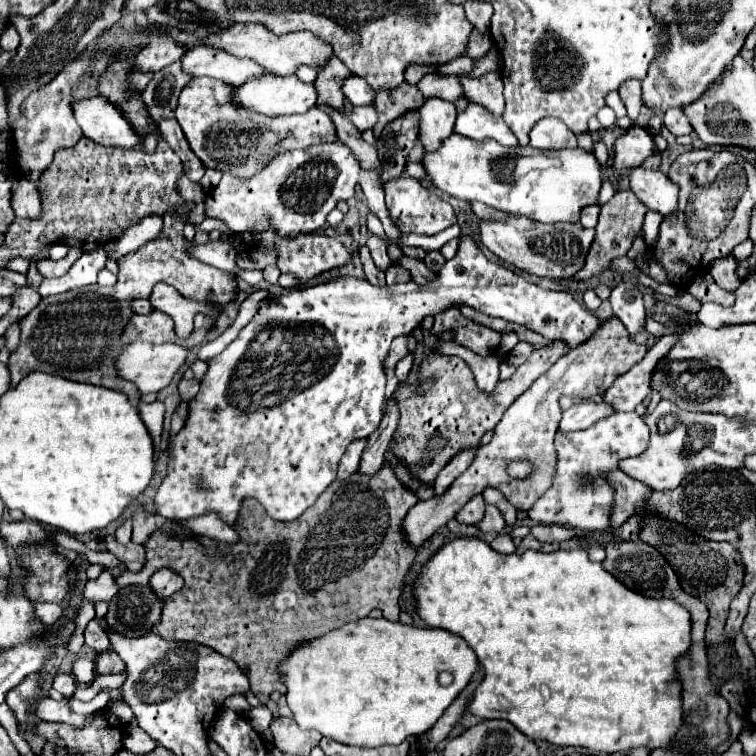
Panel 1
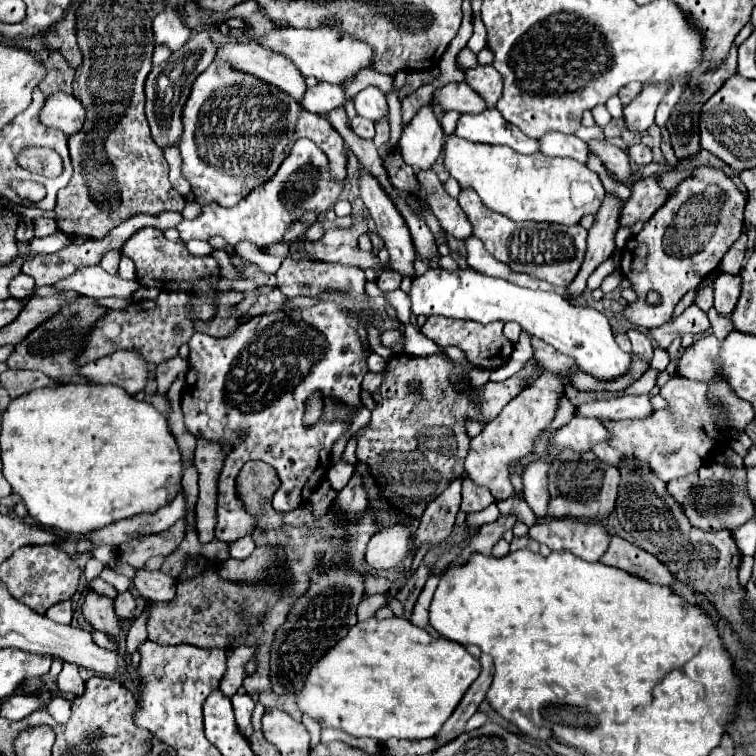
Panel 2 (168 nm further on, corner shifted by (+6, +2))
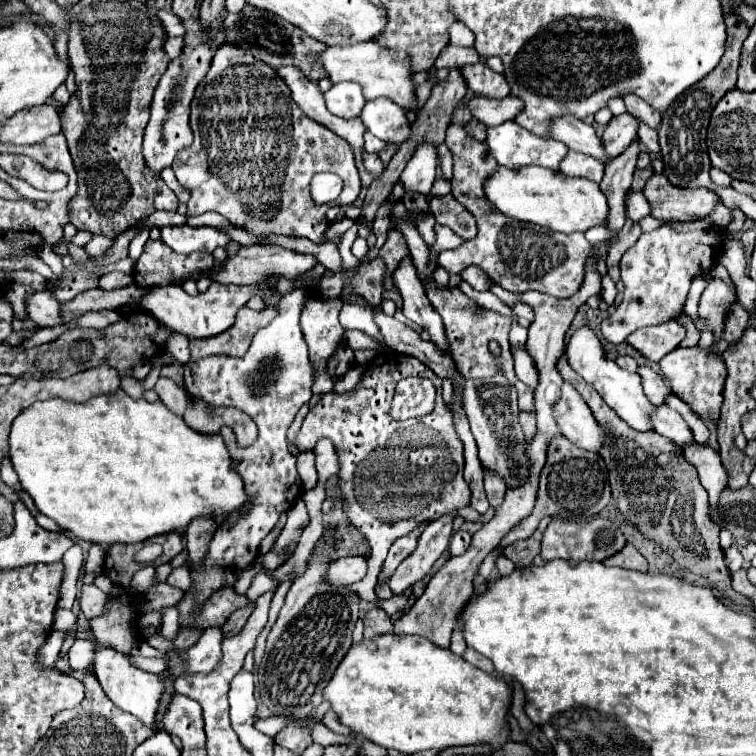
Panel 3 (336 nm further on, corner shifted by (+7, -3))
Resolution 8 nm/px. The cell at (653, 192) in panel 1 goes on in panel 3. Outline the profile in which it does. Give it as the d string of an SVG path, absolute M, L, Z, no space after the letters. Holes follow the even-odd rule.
M561 117L561 121L557 121L557 125L553 125L553 139L567 143L569 149L573 149L573 151L595 157L603 165L607 165L611 161L597 131L591 125L583 123L581 119Z

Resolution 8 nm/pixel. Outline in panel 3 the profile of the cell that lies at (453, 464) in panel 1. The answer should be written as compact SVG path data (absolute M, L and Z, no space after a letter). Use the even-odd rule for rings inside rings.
M447 513L445 517L431 521L423 529L415 551L397 567L395 575L389 581L389 589L395 595L401 595L405 589L409 589L415 581L423 579L431 571L433 563L449 547L449 539L453 535L453 519L455 515Z

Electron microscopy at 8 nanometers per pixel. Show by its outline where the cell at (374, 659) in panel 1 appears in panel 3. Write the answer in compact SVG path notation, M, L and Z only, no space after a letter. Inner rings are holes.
M379 635L375 639L363 639L351 645L337 671L323 689L323 699L331 703L339 723L351 727L353 733L405 755L413 755L425 749L447 749L455 745L473 745L487 741L497 747L507 741L507 707L511 703L509 687L503 679L497 679L449 649L431 645L419 635Z

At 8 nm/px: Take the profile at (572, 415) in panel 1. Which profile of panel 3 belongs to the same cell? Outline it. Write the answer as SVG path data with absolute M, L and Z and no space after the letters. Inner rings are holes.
M655 405L653 413L649 413L649 423L655 433L675 441L681 447L693 441L693 433L687 427L687 423L683 421L683 417L667 405Z

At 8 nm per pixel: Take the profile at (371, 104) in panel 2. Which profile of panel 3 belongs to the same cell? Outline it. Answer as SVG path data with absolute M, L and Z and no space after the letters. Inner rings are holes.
M385 97L367 101L359 117L365 129L387 143L403 143L409 137L411 129L405 111Z

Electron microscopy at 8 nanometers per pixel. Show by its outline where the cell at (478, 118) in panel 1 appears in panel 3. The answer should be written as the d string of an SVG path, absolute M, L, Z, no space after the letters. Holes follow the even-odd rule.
M505 121L497 127L487 127L487 137L485 137L485 145L489 149L489 153L497 159L499 165L509 165L509 167L521 167L521 165L541 165L541 167L549 167L549 169L557 169L561 157L565 157L565 153L569 151L569 147L561 141L555 139L541 139L541 137L533 137L533 133L529 133L527 129L521 129L515 121Z

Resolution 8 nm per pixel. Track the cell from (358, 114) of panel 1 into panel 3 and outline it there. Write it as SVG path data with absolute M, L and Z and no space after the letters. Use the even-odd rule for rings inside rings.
M369 131L365 133L365 149L367 149L369 153L379 153L379 151L383 151L385 147L387 147L387 143L385 143L385 141L381 141L381 139L373 137Z

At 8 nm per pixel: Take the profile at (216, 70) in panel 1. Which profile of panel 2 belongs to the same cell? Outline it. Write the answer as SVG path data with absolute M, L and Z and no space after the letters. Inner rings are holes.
M256 42L226 44L218 46L216 60L228 62L240 72L248 72L268 84L274 84L276 88L282 88L292 98L302 102L306 82L302 74L294 68L294 64L290 64L290 60L286 60L286 56L278 52L270 52L268 48L262 48Z

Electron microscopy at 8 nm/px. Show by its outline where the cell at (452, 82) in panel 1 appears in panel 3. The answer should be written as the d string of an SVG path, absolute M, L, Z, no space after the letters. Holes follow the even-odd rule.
M475 95L469 101L469 111L483 125L495 127L495 125L501 125L503 121L513 119L521 111L521 101L517 101L517 97L505 97L501 101L493 101L493 99Z

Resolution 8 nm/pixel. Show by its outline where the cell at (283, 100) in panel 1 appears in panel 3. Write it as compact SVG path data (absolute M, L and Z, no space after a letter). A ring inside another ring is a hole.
M337 83L333 85L327 93L323 93L327 109L337 115L337 117L345 117L345 119L353 119L359 117L363 105L365 105L365 97L361 93L361 87L357 83Z

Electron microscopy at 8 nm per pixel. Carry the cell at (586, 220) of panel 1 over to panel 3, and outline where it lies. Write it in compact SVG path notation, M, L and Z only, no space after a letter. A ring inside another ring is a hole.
M597 225L597 227L587 229L587 231L585 231L585 237L587 237L589 243L595 245L595 243L601 243L601 241L609 239L609 237L611 237L611 231L609 231L607 227L603 227L603 225Z

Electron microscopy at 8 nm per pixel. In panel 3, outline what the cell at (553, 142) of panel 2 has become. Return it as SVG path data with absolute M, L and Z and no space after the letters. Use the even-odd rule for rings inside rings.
M569 151L565 155L565 159L561 161L561 165L559 165L561 173L571 175L571 177L587 177L587 179L591 179L595 183L601 181L603 169L605 167L599 161L593 161L593 157L581 155L577 151Z

